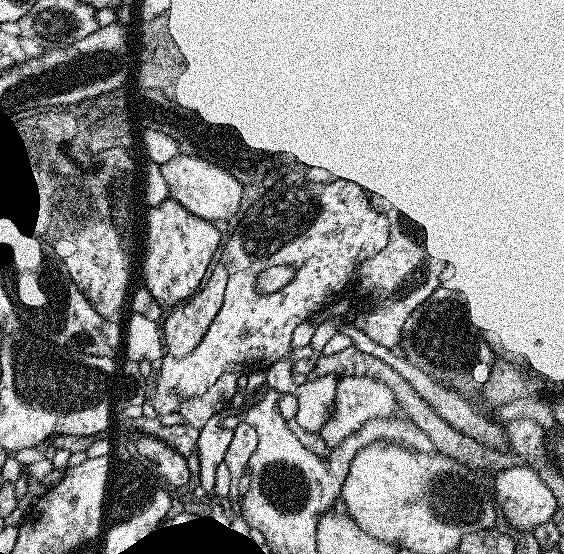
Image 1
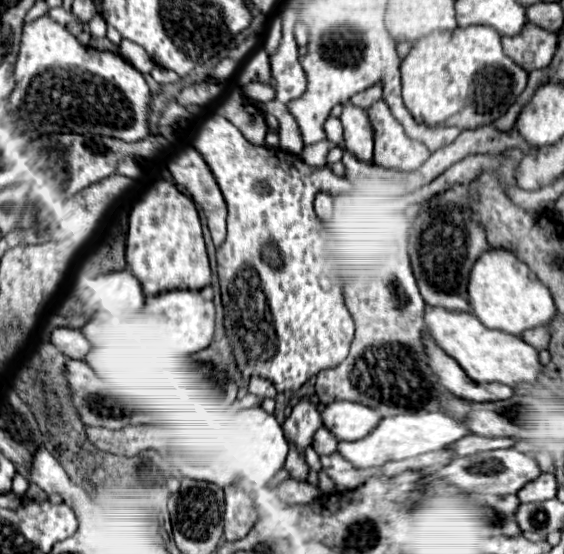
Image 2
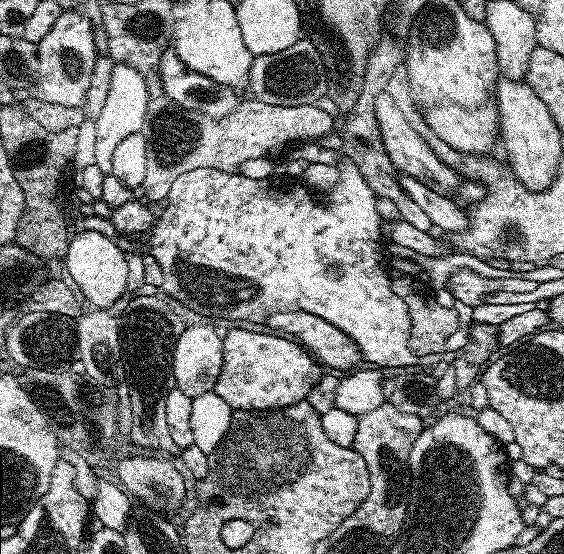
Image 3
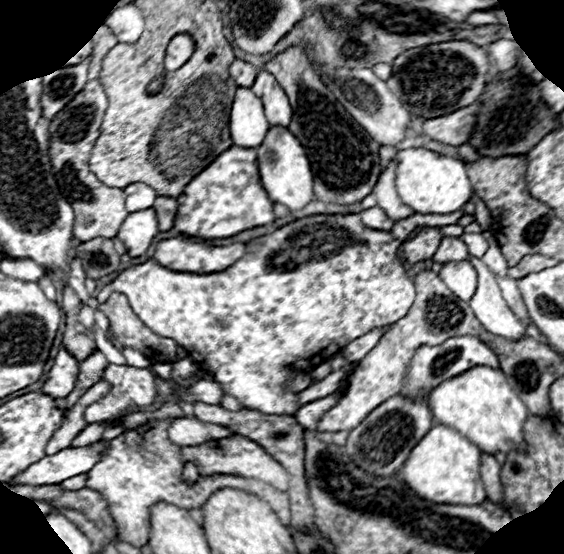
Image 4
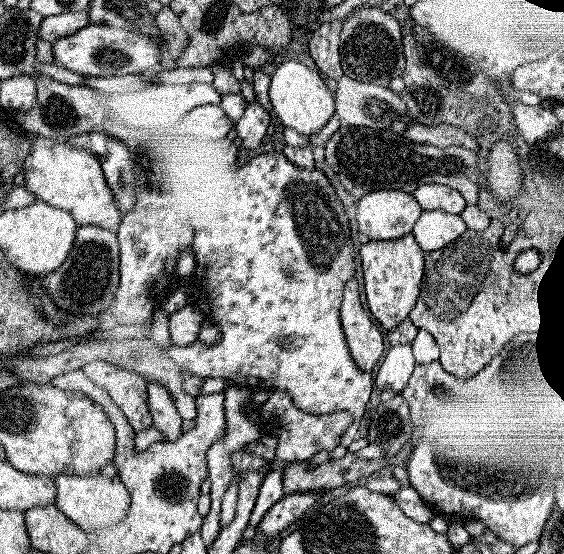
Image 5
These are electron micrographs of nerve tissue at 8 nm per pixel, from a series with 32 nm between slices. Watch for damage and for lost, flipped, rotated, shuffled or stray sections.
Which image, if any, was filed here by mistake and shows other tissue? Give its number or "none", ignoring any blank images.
none

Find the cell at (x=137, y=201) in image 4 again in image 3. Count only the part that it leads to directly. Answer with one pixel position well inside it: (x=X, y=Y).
(x=340, y=426)

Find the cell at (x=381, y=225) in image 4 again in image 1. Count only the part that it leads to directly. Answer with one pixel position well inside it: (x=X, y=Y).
(x=317, y=173)

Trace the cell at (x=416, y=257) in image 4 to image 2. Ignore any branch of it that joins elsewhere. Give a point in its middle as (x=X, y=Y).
(x=305, y=420)

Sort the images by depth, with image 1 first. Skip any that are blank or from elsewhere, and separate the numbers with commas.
1, 2, 5, 3, 4

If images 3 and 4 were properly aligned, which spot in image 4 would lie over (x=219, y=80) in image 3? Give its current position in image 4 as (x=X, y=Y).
(x=445, y=379)

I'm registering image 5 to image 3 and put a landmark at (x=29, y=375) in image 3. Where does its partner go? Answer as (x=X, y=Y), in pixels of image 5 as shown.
(x=411, y=34)

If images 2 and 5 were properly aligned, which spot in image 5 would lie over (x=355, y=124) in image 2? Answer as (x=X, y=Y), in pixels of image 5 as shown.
(x=165, y=412)

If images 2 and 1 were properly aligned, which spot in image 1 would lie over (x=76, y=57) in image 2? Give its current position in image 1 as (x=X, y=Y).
(x=49, y=421)

